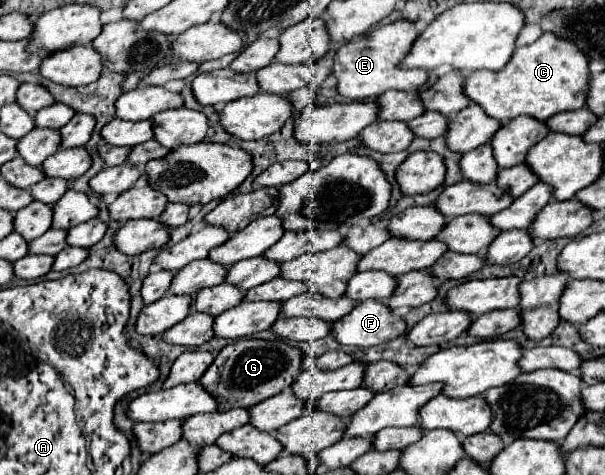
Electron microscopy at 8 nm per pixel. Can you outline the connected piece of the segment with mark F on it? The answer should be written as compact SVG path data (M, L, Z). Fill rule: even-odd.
M364 300L342 320L332 324L332 334L340 344L370 348L388 340L394 340L406 332L406 322L394 316L390 306Z

